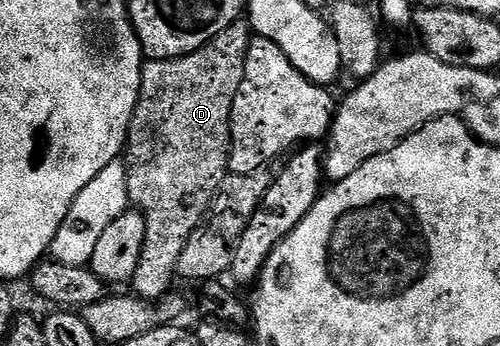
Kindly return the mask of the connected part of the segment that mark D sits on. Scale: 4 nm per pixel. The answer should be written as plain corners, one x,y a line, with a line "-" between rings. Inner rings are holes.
248,21
233,22
222,34
215,36
203,48
181,58
149,60
141,68
141,91
133,119
129,125
129,140
123,151
129,201
145,215
147,236
143,240
143,256
131,283
138,298
156,300
174,289
179,256
187,248
191,232
205,221
209,207
225,175
230,173
231,108
235,92
243,84
245,53
249,47
251,27

